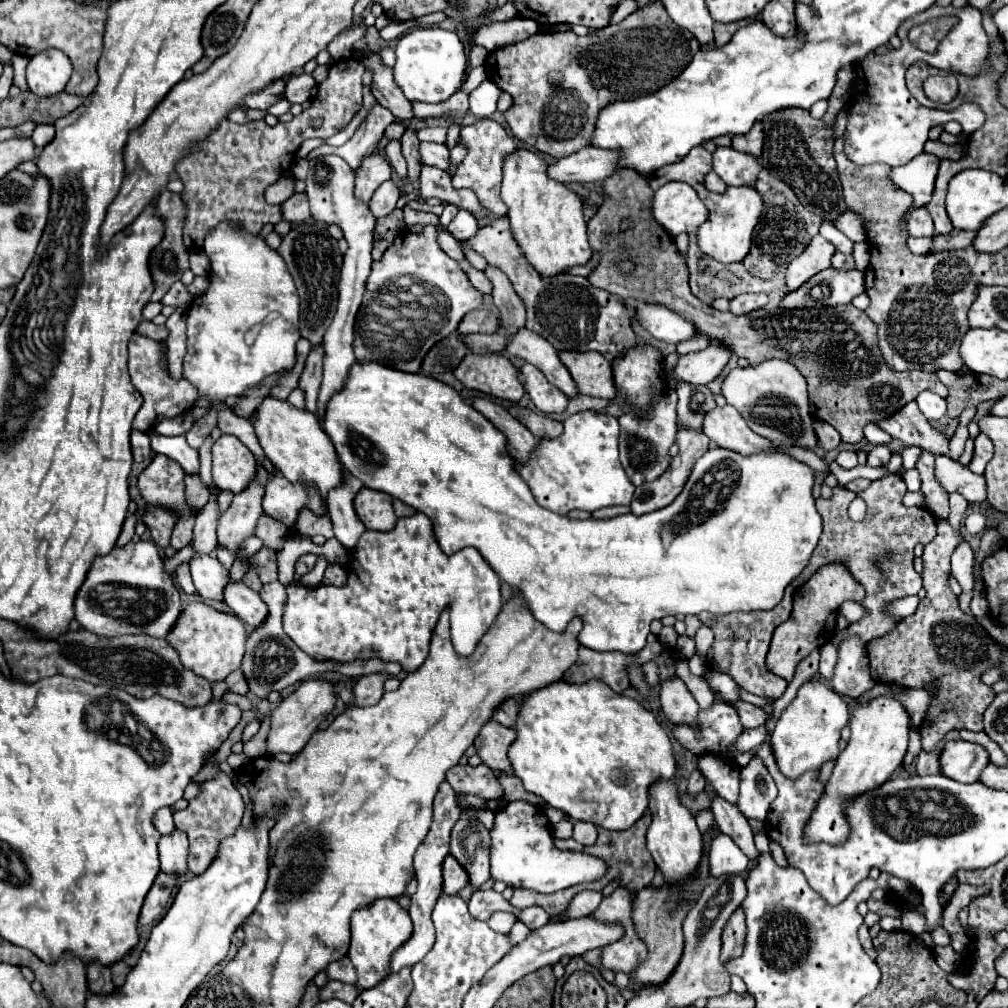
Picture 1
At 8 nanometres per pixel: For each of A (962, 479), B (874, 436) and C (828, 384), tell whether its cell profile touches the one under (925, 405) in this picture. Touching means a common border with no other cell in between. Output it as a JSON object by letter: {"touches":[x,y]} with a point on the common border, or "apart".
{"A":"apart","B":"apart","C":{"touches":[931,391]}}

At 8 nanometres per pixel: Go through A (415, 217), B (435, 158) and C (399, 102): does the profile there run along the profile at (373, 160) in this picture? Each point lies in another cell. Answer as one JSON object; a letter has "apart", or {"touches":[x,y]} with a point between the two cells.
{"A":"apart","B":"apart","C":"apart"}

